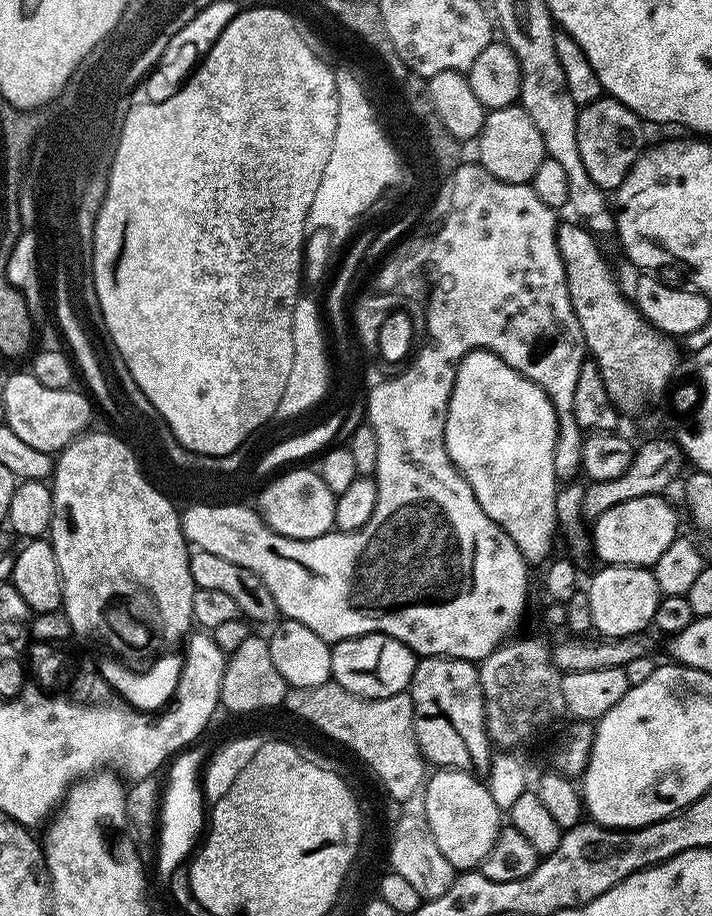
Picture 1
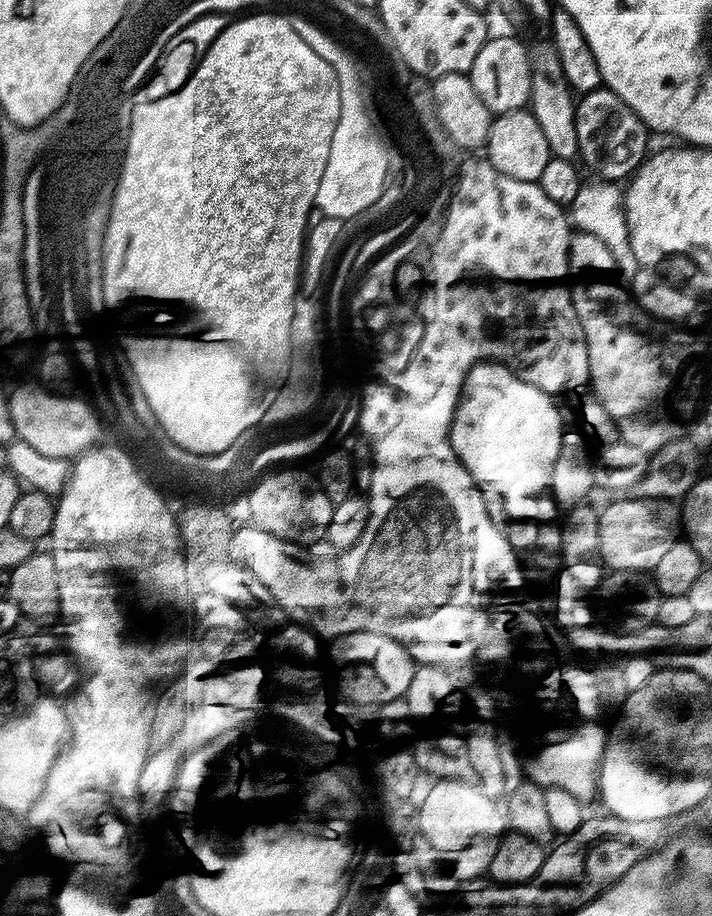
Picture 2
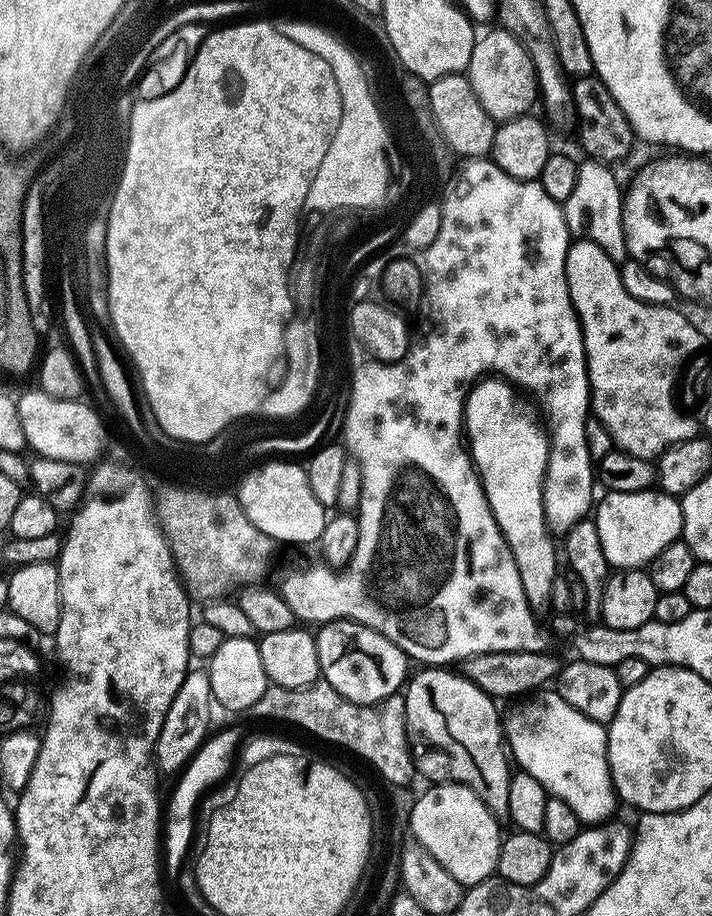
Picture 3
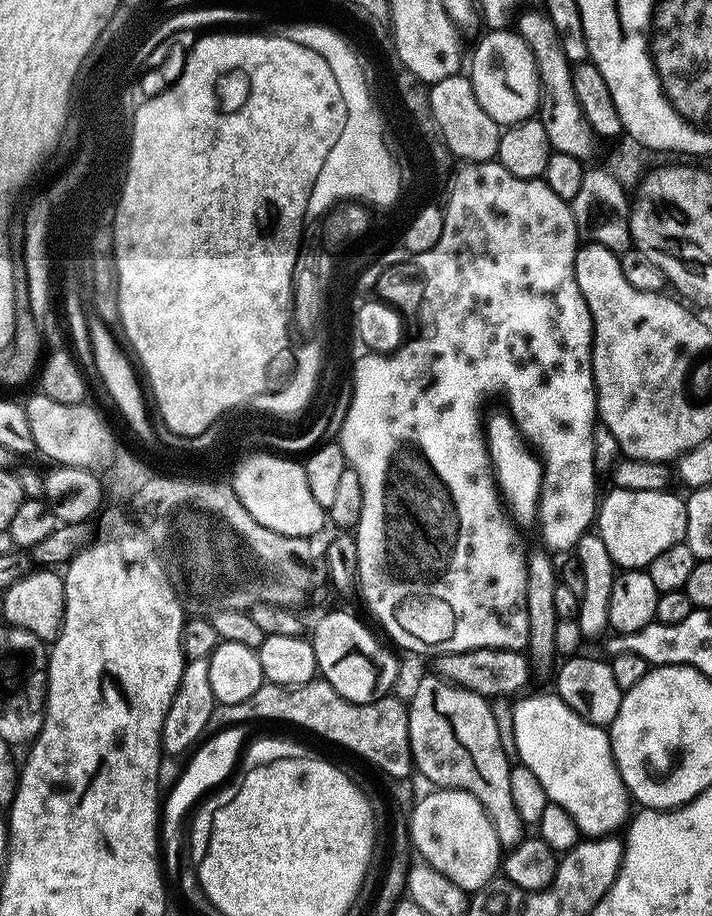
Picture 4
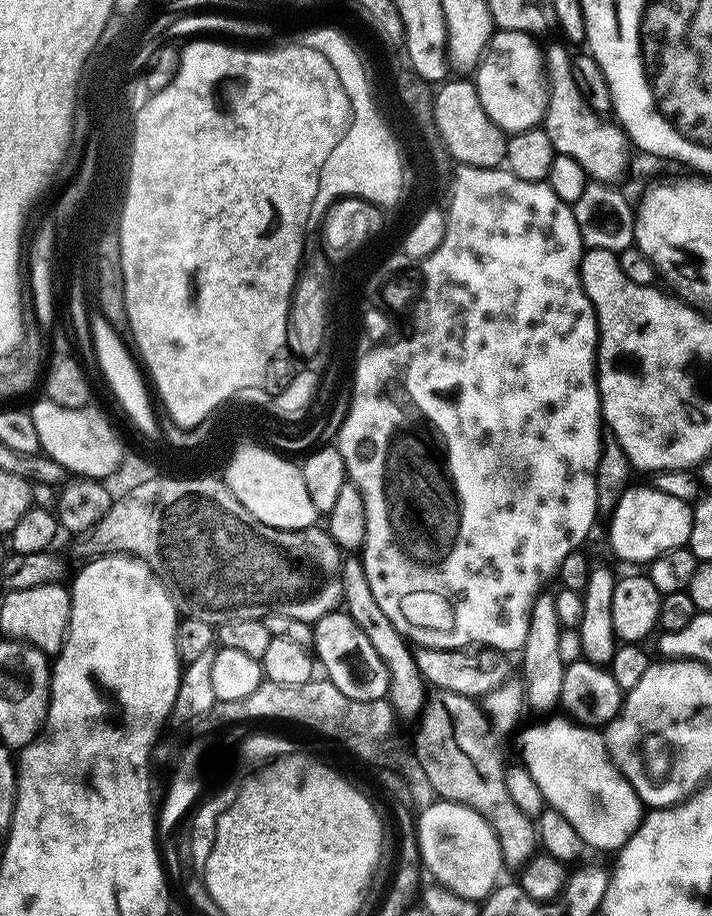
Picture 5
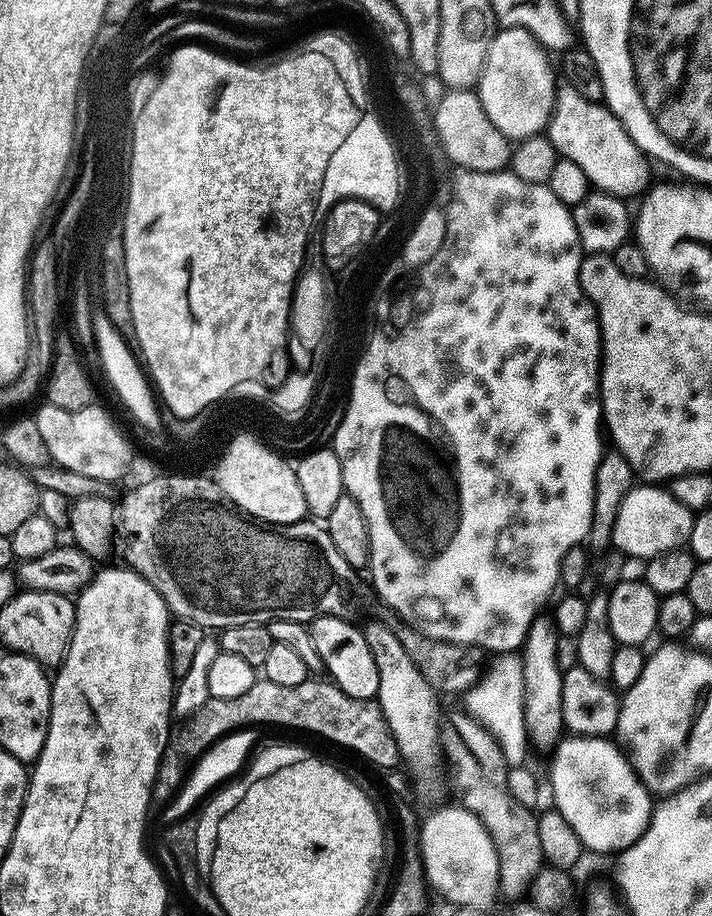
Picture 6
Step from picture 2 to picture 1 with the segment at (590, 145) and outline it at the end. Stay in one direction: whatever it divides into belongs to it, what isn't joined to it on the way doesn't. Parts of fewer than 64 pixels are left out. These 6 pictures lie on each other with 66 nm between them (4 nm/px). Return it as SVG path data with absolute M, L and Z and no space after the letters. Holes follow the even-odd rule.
M601 98L583 105L577 111L576 117L578 118L578 154L582 154L582 163L586 165L590 178L594 178L594 182L605 194L615 193L616 189L622 186L632 164L646 147L646 141L644 141L645 125L640 117L628 109L625 104L611 98Z

